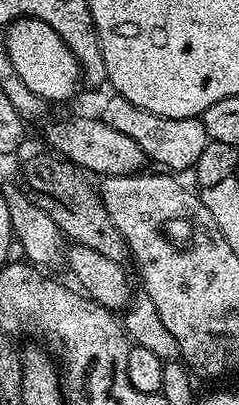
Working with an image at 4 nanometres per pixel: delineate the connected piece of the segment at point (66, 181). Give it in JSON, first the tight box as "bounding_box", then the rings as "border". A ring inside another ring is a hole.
{"bounding_box":[23,154,130,265],"border":[[[57,154],[48,155],[33,156],[25,164],[23,189],[31,203],[55,222],[66,241],[87,246],[87,250],[95,250],[111,258],[111,262],[124,265],[130,259],[129,247],[123,234],[119,234],[119,226],[115,226],[111,214],[107,214],[100,191],[89,185],[90,177],[76,164]]]}

